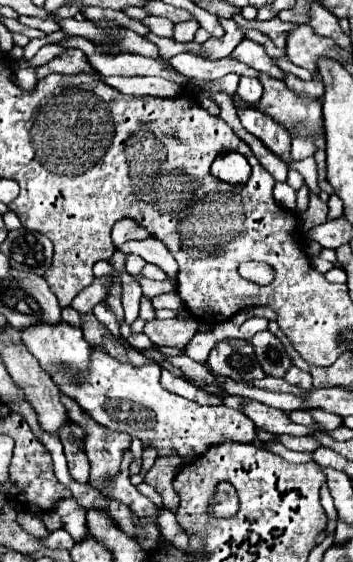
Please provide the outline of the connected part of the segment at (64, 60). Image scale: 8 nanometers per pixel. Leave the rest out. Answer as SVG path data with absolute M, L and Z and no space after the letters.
M62 53L48 61L46 65L36 67L38 81L42 81L50 73L92 73L92 67L84 59L84 53Z

